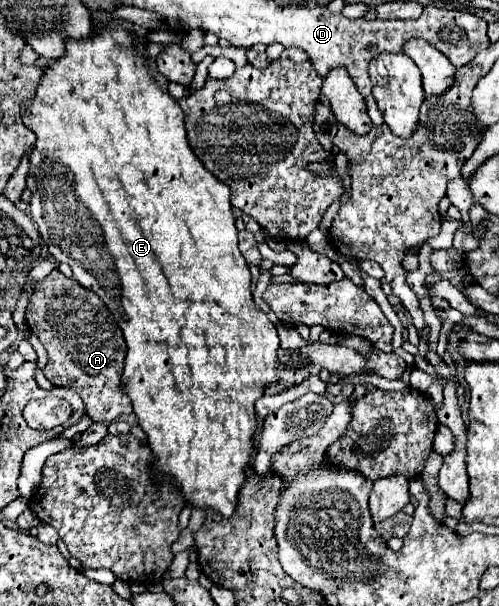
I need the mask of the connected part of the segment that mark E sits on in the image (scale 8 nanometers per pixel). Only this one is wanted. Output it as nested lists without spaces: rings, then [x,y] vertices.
[[[121,25],[111,29],[107,27],[103,33],[81,39],[81,41],[67,41],[65,55],[49,65],[41,77],[37,87],[37,95],[33,101],[23,103],[23,123],[35,131],[37,141],[31,153],[31,171],[27,177],[27,187],[31,189],[29,201],[29,217],[35,221],[41,245],[49,249],[49,253],[59,261],[67,263],[73,269],[73,277],[95,291],[109,311],[115,315],[119,323],[125,343],[127,343],[127,357],[121,375],[121,387],[129,395],[133,403],[133,411],[139,419],[139,427],[147,435],[147,443],[153,451],[155,463],[149,465],[151,477],[169,477],[171,485],[183,495],[183,501],[193,509],[213,509],[221,513],[225,519],[233,517],[237,507],[239,489],[247,481],[247,469],[253,461],[253,435],[257,431],[257,413],[255,401],[263,397],[265,387],[277,381],[275,363],[277,363],[277,349],[279,337],[275,323],[255,305],[251,295],[251,271],[247,267],[245,257],[237,249],[237,227],[235,217],[231,213],[229,203],[229,189],[219,179],[215,179],[195,157],[187,143],[183,111],[179,103],[167,93],[167,79],[155,69],[155,63],[145,57],[145,39],[139,39],[135,33],[125,31]]]

